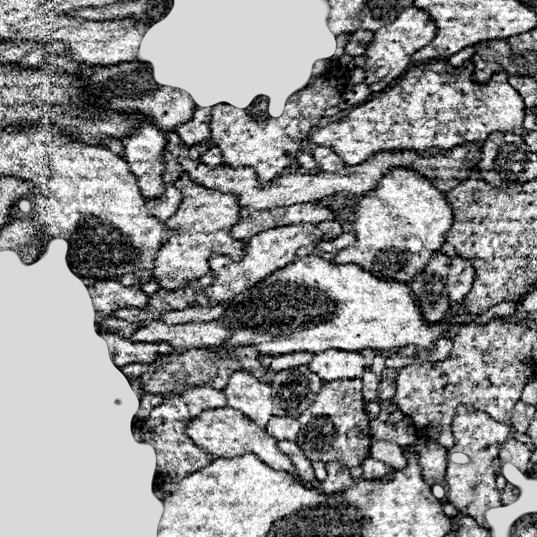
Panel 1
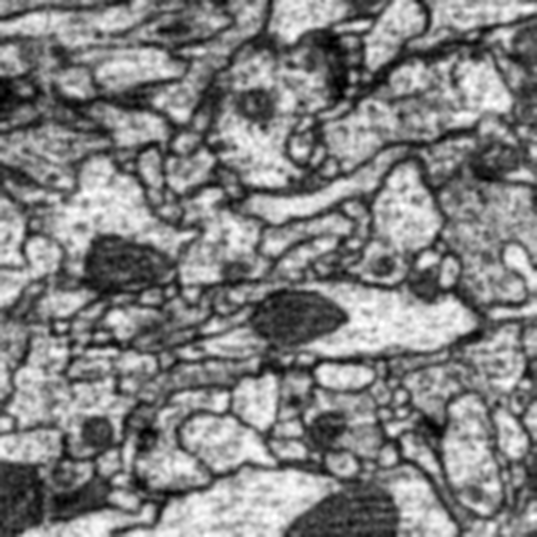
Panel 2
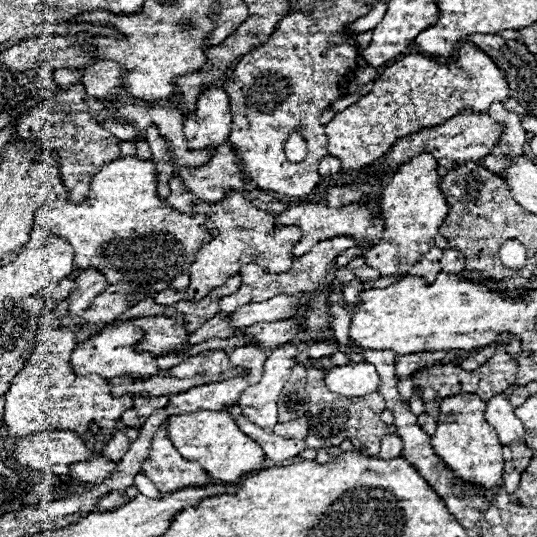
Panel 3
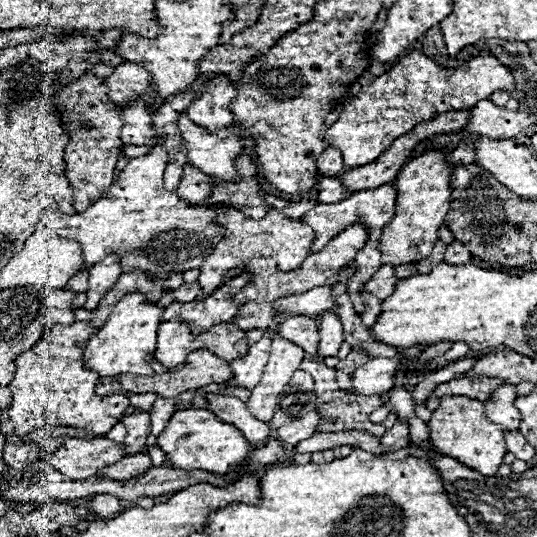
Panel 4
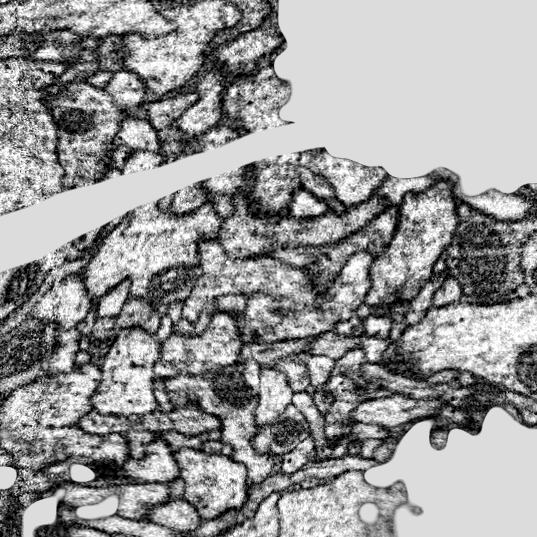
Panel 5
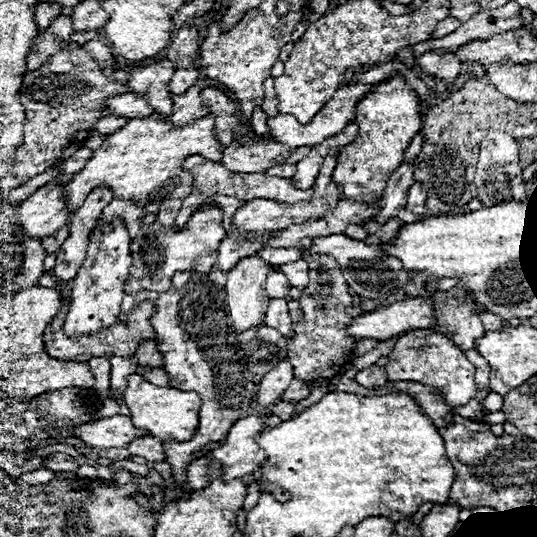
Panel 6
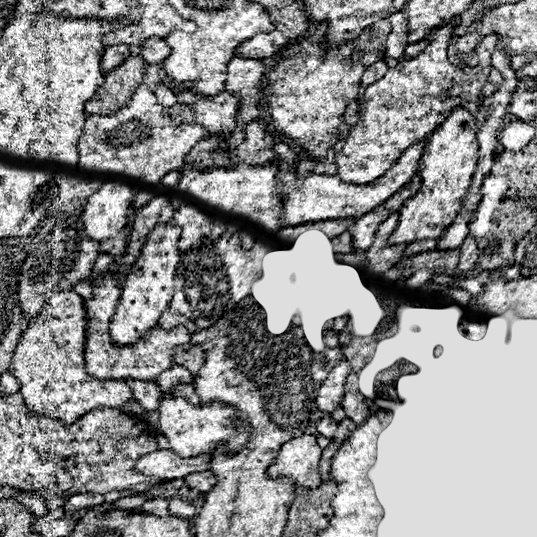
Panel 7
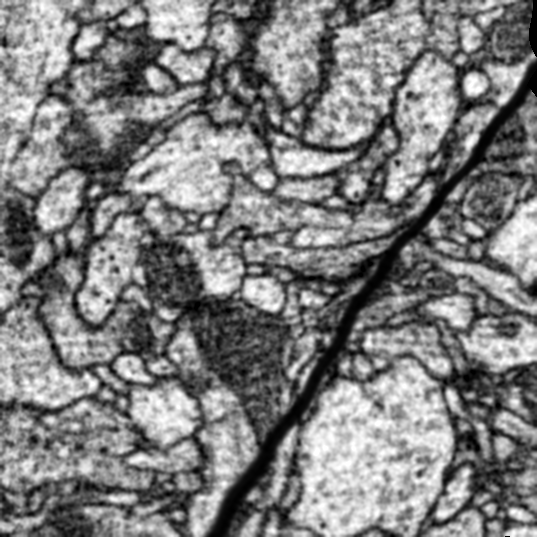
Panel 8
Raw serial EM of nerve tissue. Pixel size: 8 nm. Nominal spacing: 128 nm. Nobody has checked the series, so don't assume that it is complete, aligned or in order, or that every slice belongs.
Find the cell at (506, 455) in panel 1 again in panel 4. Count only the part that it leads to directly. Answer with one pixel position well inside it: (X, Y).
(500, 409)

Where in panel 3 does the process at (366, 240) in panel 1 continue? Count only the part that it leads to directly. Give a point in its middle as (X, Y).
(413, 205)

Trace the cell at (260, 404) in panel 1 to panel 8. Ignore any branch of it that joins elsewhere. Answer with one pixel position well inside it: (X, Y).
(263, 292)

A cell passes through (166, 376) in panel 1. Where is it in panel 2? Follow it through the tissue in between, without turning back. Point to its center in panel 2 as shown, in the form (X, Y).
(148, 388)

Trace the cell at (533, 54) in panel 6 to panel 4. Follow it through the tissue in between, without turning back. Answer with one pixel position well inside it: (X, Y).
(486, 120)

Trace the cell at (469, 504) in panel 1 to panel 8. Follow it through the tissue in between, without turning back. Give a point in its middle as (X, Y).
(421, 340)

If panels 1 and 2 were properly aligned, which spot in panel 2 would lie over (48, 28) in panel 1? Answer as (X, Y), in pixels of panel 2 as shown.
(43, 60)

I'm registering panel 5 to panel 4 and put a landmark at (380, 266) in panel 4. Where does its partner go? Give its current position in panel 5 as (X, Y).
(367, 314)

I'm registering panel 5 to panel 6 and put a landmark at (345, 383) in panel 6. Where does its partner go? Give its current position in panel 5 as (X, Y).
(361, 458)

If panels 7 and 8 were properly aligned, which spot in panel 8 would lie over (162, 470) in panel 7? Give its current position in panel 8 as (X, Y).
(133, 466)

